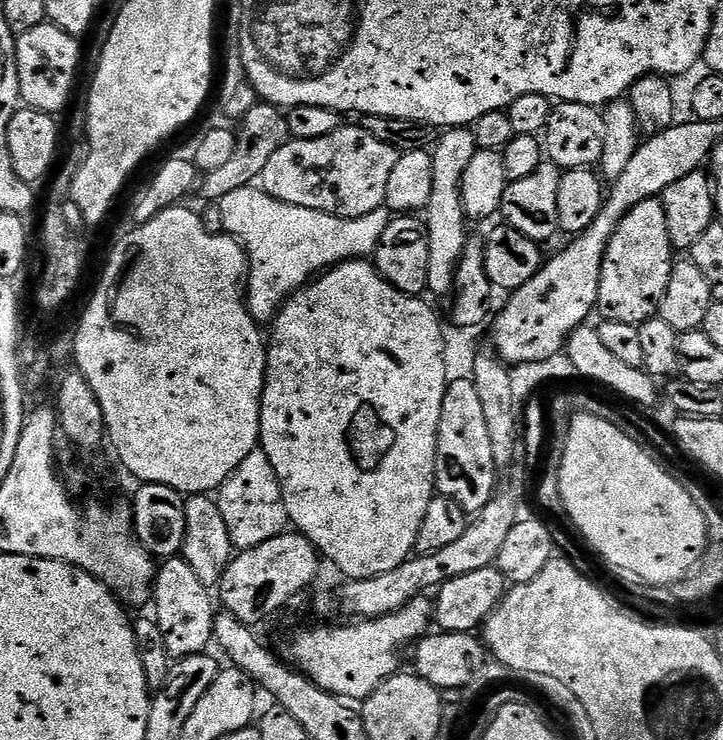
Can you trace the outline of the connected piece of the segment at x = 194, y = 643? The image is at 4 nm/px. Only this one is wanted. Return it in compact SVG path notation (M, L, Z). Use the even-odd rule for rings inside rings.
M183 558L165 559L157 567L151 603L156 604L154 619L161 628L169 657L199 656L209 651L208 643L213 643L216 631L218 608L213 593L194 575L194 570Z

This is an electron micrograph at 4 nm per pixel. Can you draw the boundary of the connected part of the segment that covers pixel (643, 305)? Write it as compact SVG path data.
M659 198L640 202L618 222L618 230L606 246L598 290L598 312L604 320L645 324L659 313L662 294L670 286L674 249L666 230L666 210Z

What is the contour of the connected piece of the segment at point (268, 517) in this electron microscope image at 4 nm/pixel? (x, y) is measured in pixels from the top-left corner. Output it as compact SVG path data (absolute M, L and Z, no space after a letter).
M259 446L242 458L242 466L230 474L230 478L215 493L214 499L222 510L226 530L230 530L233 549L253 548L280 535L289 527L290 521L274 466L270 466L270 458L266 458L264 449Z

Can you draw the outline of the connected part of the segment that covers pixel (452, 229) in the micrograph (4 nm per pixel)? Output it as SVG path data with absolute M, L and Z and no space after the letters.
M471 127L447 129L431 149L434 182L426 209L426 227L430 242L428 292L431 295L447 297L451 293L456 271L464 256L464 248L470 239L470 221L462 206L462 174L466 174L466 166L470 166L470 158L474 158L477 151Z

